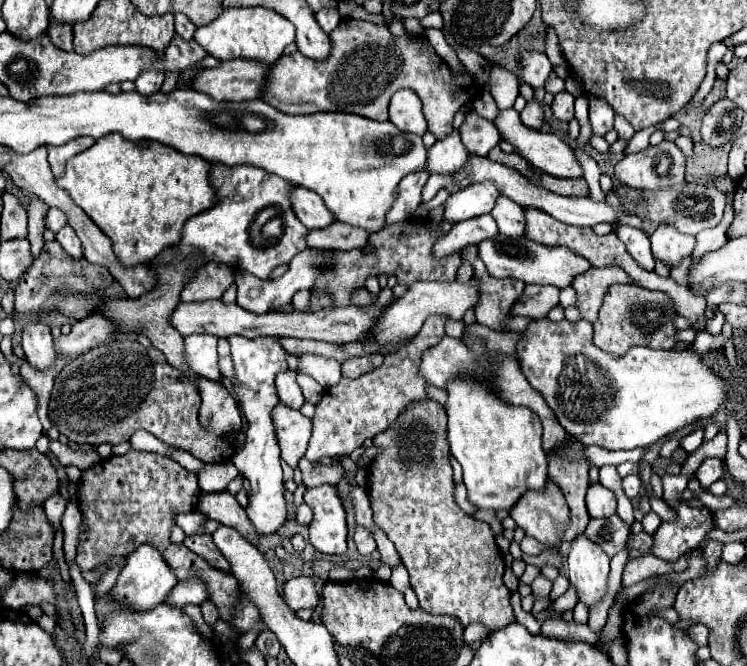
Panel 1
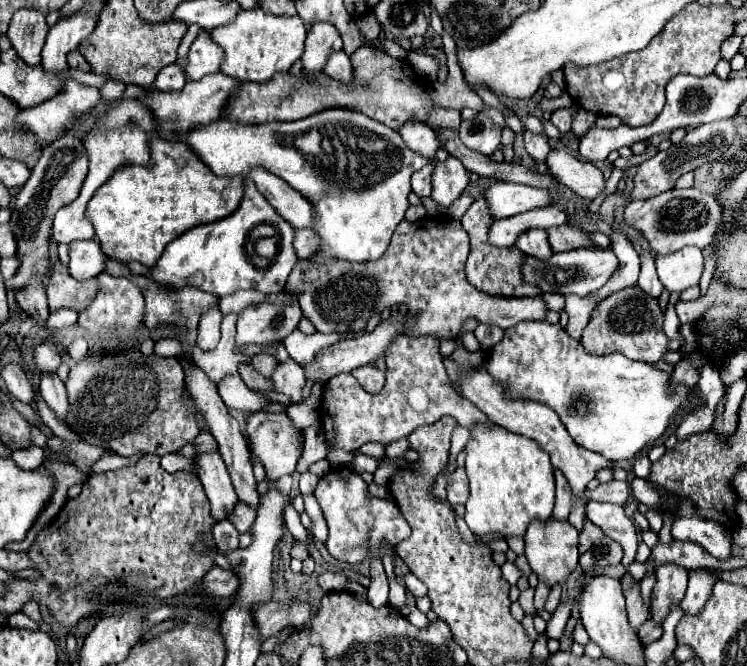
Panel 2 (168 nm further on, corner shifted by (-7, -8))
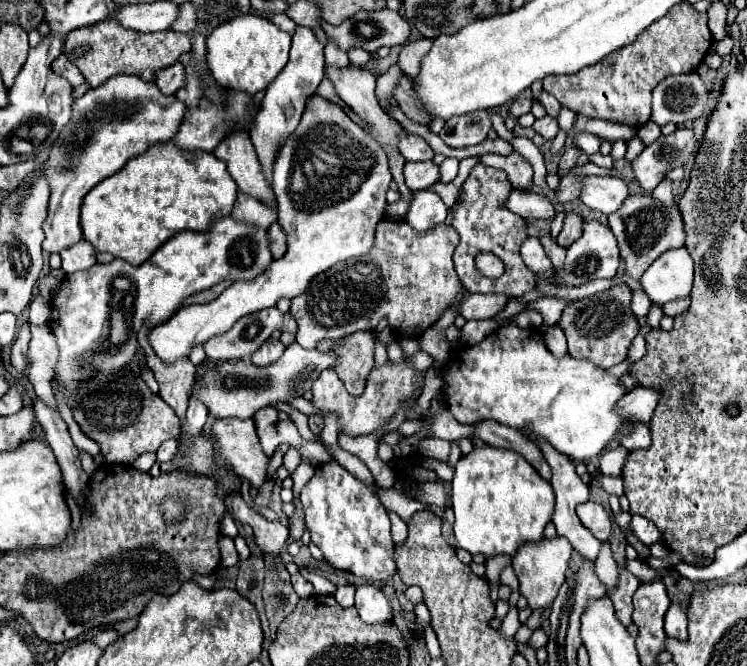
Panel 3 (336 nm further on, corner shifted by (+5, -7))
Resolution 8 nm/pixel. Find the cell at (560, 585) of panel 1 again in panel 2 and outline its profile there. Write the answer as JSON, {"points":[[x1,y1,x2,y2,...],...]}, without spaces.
{"points":[[568,599,568,601,562,601,556,607,556,611,554,611,554,615,552,615,552,619,550,619,548,627,546,627,546,635,548,637,558,639,564,633,564,627,568,623,568,615,572,613,572,603,574,603,574,599]]}

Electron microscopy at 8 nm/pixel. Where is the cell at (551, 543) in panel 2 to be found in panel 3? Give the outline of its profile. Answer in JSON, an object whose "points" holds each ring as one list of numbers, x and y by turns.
{"points":[[544,538,540,542,526,542,518,548,514,560,512,560,512,568,520,580,520,594,528,600,530,610,544,610,546,606,550,606,560,590,560,586,564,584,566,578,566,568,568,568,568,560,572,556,572,546,570,542,566,542,566,538]]}

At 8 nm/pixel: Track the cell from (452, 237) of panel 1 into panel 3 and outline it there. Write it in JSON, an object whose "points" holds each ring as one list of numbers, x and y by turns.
{"points":[[566,174,560,180,560,188,556,190,556,198,560,204,566,204,570,200,576,200,582,190,582,176,578,174]]}

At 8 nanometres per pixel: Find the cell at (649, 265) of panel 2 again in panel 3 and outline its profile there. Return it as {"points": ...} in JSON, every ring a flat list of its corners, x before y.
{"points":[[634,292,634,296,632,296,632,312,640,318,640,316,646,316,648,310,650,310,650,298,644,292]]}

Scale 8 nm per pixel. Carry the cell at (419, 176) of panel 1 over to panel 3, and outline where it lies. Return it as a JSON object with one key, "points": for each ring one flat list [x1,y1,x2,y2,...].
{"points":[[432,160,406,162,404,176,406,176,406,186,410,190,426,190,440,180,440,168]]}

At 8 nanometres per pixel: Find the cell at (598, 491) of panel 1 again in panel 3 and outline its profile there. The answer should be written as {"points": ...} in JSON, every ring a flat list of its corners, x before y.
{"points":[[584,502,576,508,576,514,580,518,580,522,600,540,600,542,608,542,610,534,612,534,612,518,610,514,596,502]]}

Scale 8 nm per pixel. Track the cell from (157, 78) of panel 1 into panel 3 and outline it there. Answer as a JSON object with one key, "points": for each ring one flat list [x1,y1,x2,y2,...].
{"points":[[182,62,168,66,156,74,156,86,162,94,176,94,186,84,186,70]]}

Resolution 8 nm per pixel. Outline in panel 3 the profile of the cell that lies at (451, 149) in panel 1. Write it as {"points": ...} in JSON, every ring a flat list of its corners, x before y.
{"points":[[428,188,414,194,414,200,404,220,416,232,424,232,424,230,430,230,432,226,442,224,446,220,446,214,448,214,448,208,444,206,442,198]]}

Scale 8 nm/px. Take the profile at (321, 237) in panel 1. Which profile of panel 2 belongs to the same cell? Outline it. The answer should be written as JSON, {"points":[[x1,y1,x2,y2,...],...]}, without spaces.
{"points":[[296,229,296,237,294,237,294,247,300,259,312,259,312,255,316,255,316,251,320,251,320,239,316,239,316,233,312,229]]}

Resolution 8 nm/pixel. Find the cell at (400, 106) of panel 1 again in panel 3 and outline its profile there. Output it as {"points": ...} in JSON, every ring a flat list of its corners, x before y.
{"points":[[402,130,400,134,400,152,406,160,432,160,434,158,434,150,430,148,430,144,416,136,416,134,408,134,406,130]]}

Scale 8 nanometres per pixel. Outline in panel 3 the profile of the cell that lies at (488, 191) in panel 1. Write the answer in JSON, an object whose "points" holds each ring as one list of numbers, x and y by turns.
{"points":[[512,190,512,194,508,196,508,204,506,204,514,214,522,216,522,218,532,218,532,220,546,220,552,222,556,218,556,208,552,206,552,202,536,192,520,192,520,190]]}

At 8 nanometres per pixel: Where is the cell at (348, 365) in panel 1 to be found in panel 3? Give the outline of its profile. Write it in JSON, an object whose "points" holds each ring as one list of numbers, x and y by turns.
{"points":[[354,332,336,346,336,374,352,396,360,396,366,378,374,366,374,336,372,332]]}

